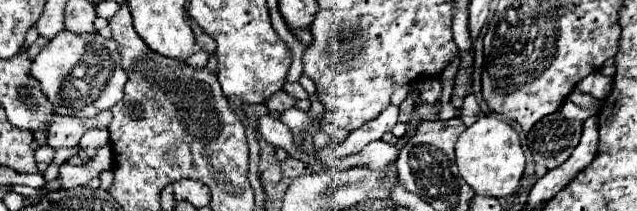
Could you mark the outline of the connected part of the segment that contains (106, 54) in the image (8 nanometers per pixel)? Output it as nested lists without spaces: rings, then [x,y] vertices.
[[[64,29],[50,41],[34,59],[30,67],[30,75],[40,81],[42,91],[48,95],[48,99],[54,103],[54,109],[60,115],[78,115],[78,117],[92,117],[100,109],[110,109],[120,101],[124,95],[124,83],[126,83],[126,71],[122,69],[122,55],[118,53],[118,43],[110,37],[102,37],[98,31],[96,33],[70,33]]]

